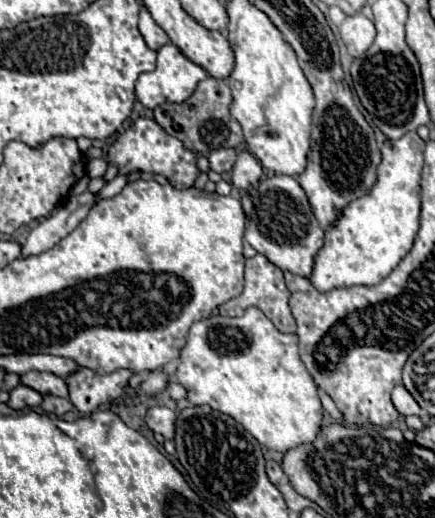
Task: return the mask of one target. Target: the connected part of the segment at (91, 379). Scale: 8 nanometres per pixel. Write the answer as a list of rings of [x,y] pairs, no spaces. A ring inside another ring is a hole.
[[[81,369],[65,377],[69,385],[69,399],[81,413],[93,413],[123,395],[127,381],[131,377],[129,369],[117,369],[109,375],[99,375],[91,369]]]

